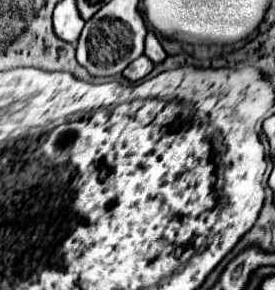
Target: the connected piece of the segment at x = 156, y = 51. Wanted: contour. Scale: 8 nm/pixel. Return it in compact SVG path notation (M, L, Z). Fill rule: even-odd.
M149 29L147 37L145 37L145 55L147 55L155 65L161 63L161 61L167 57L167 53L163 51L163 47L161 47L159 39L155 37L155 31L153 31L153 29Z

